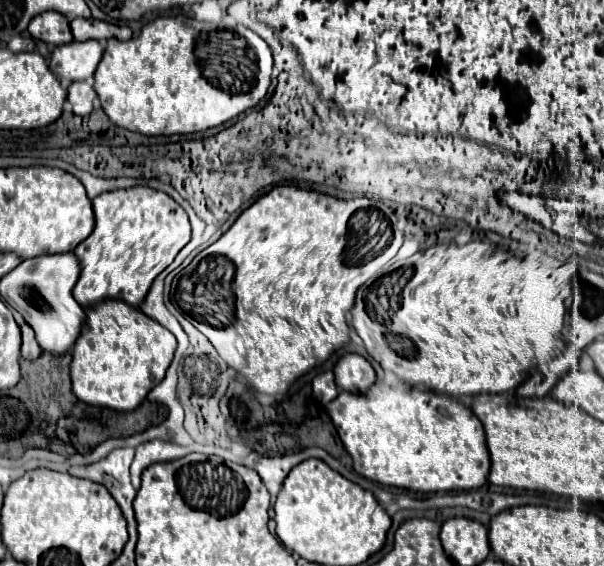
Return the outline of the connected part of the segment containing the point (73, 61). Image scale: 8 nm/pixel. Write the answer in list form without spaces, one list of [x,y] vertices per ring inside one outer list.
[[[72,41],[58,45],[52,51],[50,69],[58,79],[64,81],[86,81],[94,77],[94,71],[102,59],[102,45],[98,41]]]

